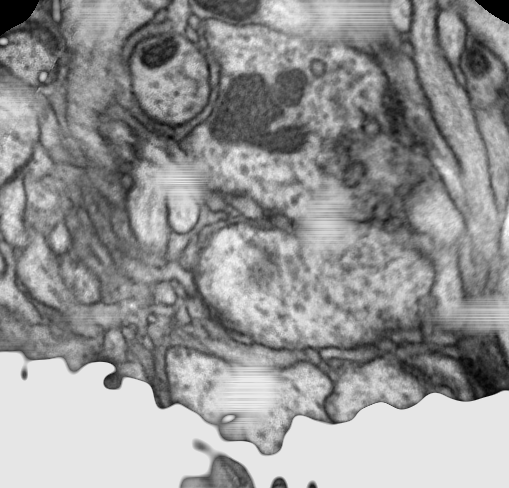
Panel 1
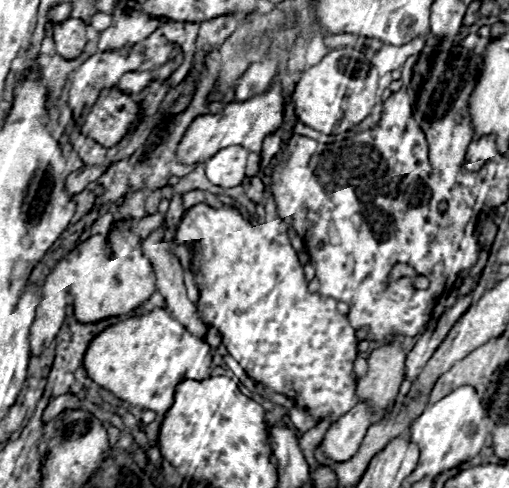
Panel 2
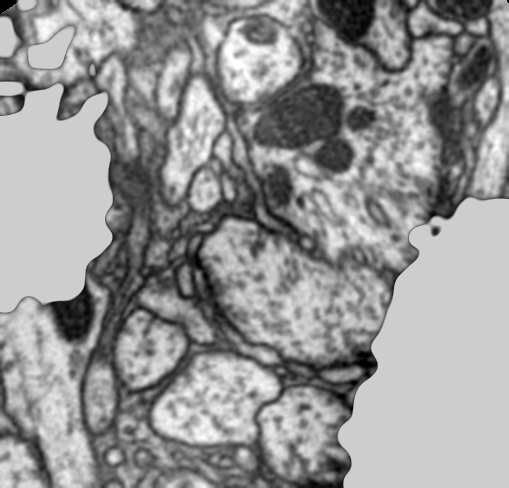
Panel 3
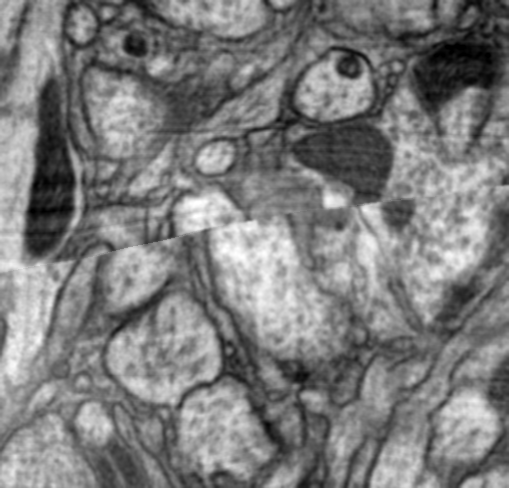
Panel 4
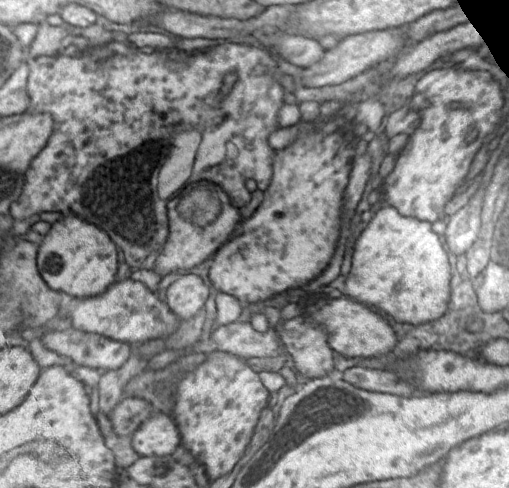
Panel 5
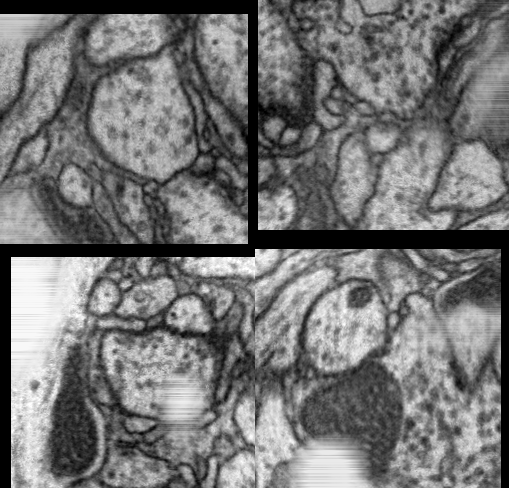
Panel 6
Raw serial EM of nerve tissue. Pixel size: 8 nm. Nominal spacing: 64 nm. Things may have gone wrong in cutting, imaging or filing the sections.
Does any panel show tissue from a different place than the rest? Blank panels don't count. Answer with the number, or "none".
none

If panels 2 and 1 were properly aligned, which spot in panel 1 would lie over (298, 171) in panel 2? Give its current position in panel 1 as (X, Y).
(216, 155)

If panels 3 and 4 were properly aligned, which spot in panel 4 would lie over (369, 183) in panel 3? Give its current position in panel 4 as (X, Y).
(407, 255)

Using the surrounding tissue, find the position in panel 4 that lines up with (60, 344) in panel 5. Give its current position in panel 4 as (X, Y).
(285, 36)

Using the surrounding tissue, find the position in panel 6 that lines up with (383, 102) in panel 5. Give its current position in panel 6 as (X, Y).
(297, 164)

